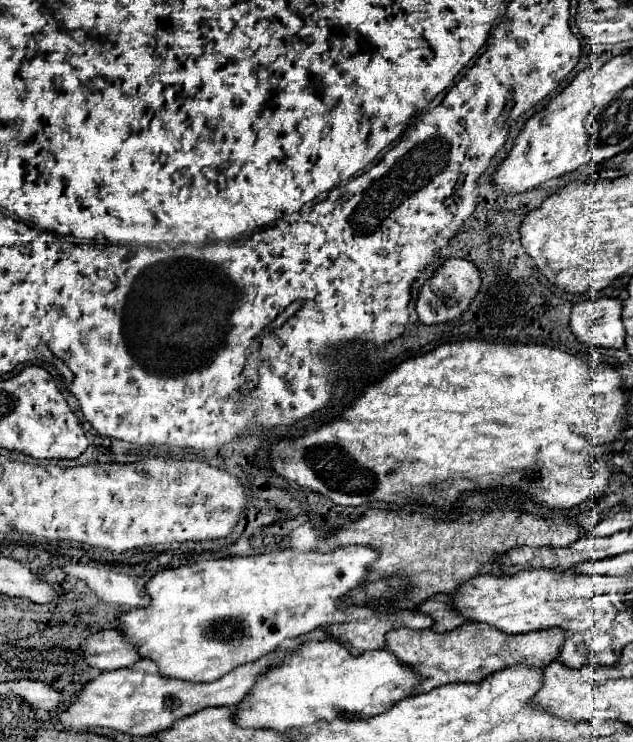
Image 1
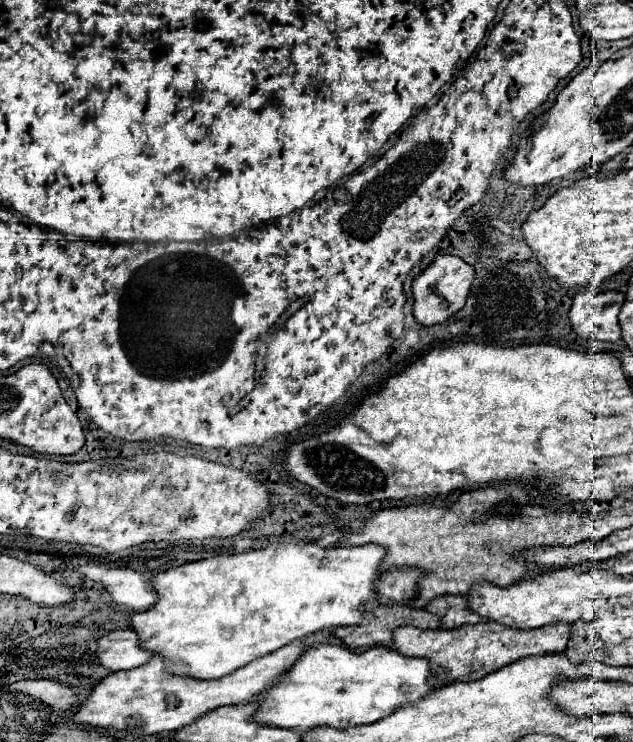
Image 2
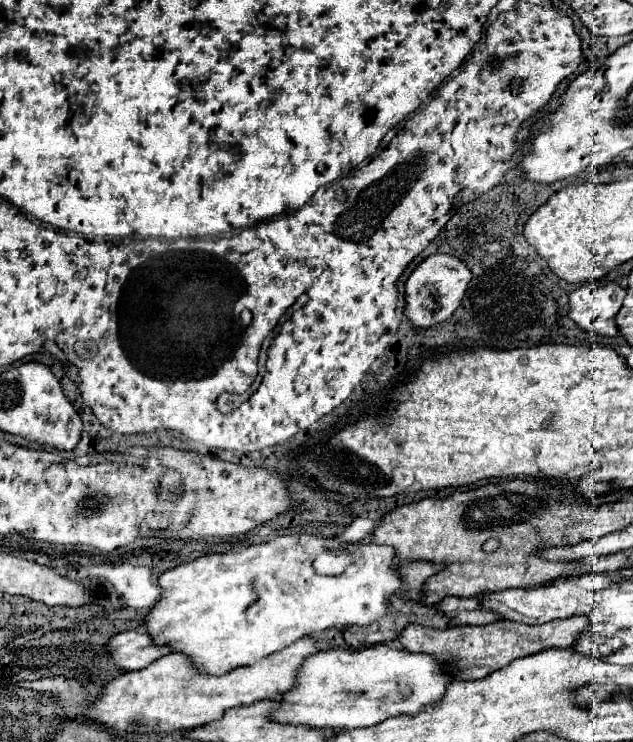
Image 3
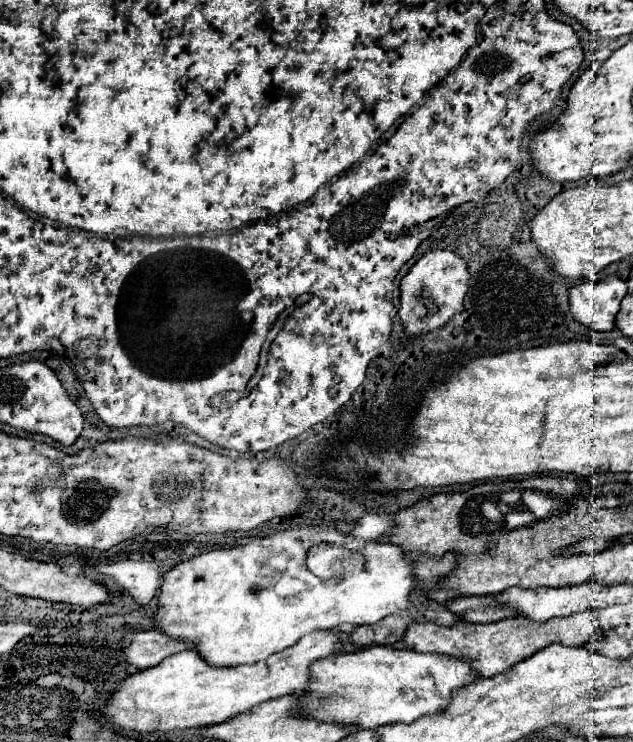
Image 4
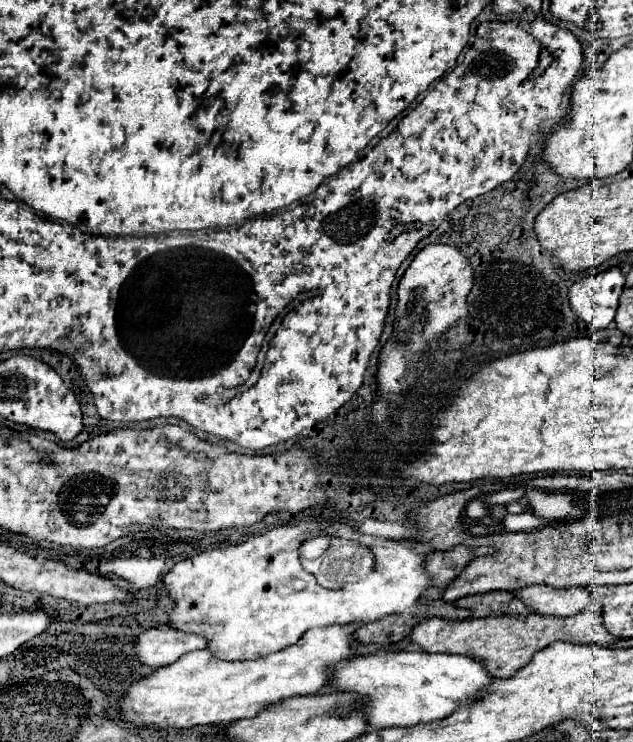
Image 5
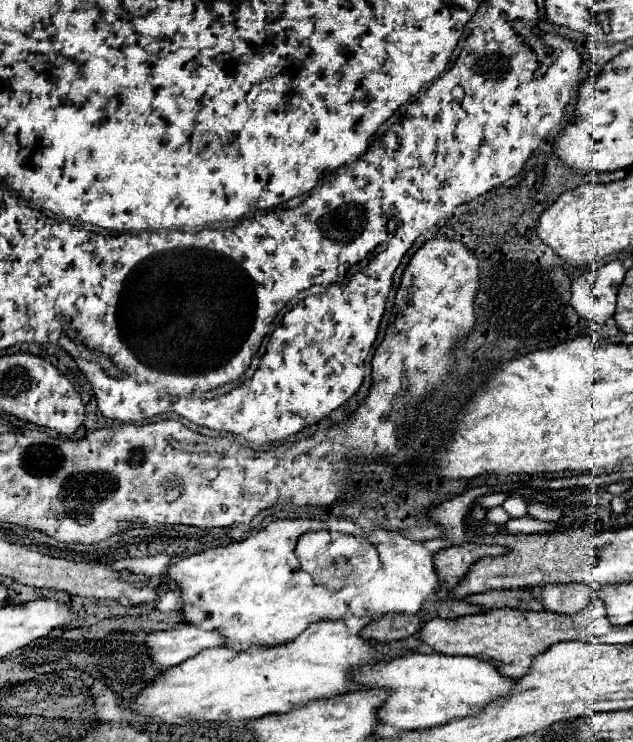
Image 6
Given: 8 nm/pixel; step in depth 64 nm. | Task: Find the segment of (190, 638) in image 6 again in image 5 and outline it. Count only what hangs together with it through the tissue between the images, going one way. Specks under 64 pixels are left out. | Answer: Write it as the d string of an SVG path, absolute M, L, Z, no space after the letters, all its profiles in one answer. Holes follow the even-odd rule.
M170 626L146 630L134 640L134 644L136 644L134 652L138 660L150 668L166 666L178 660L186 652L206 648L206 640L202 636L178 632Z

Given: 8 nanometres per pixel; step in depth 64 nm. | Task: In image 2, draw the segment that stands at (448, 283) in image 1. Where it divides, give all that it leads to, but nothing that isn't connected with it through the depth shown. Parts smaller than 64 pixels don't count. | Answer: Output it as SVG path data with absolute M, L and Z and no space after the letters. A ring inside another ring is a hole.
M446 254L436 256L436 260L420 276L416 276L416 280L412 284L414 318L424 326L432 326L432 324L440 324L440 322L448 320L460 308L464 308L474 278L476 278L474 268L470 264L466 264L462 258L446 256Z

